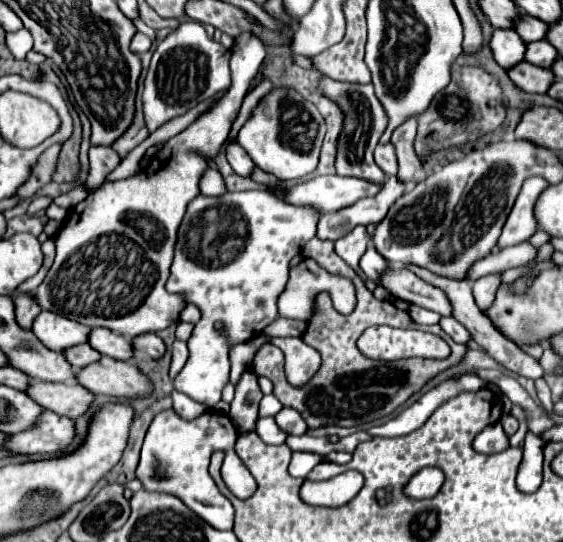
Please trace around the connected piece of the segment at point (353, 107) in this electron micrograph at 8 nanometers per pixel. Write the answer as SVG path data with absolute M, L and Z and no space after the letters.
M324 76L320 80L320 90L344 110L344 130L338 140L336 172L340 176L354 176L360 180L368 180L372 184L384 184L386 174L374 162L374 148L376 148L380 136L384 134L384 128L388 126L388 116L384 112L384 106L380 104L380 100L376 100L372 84L336 82L336 80Z

